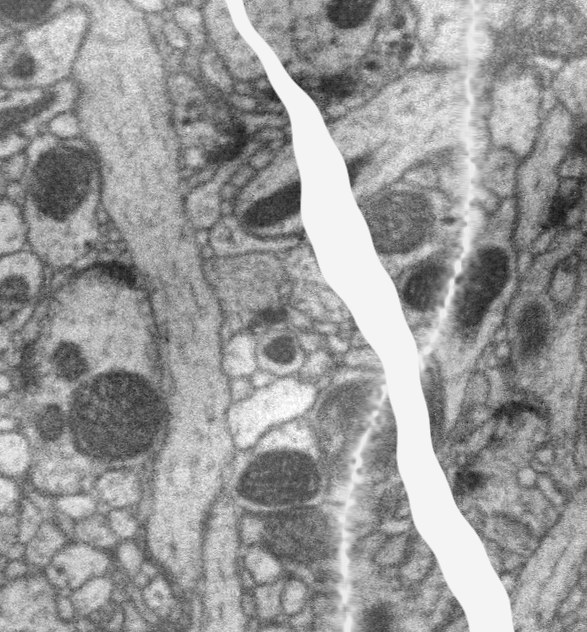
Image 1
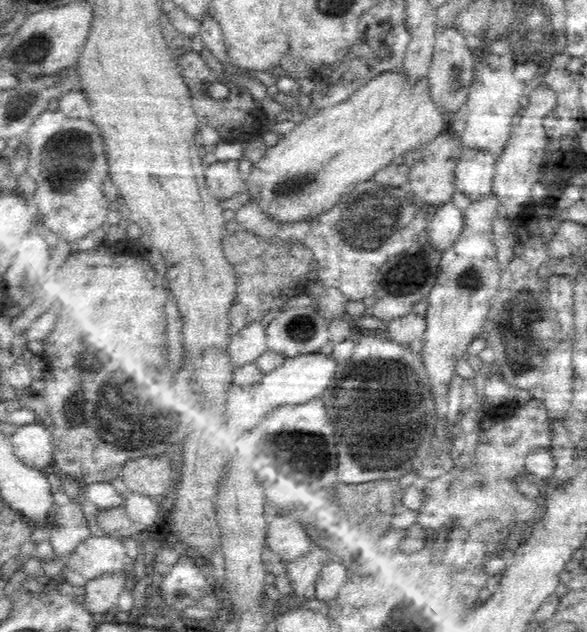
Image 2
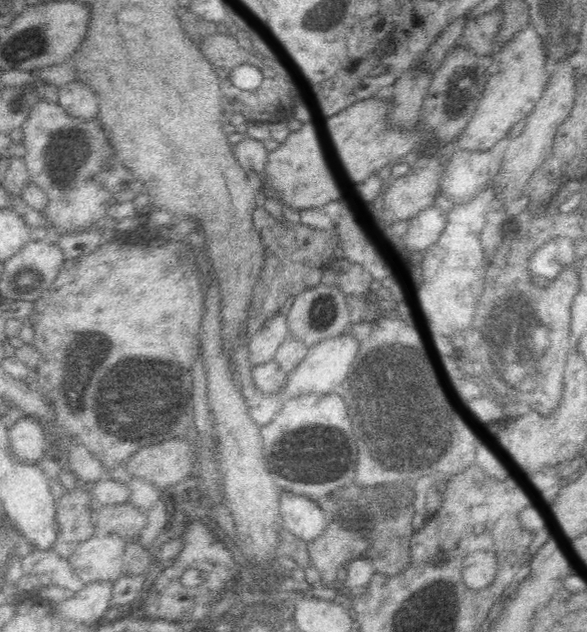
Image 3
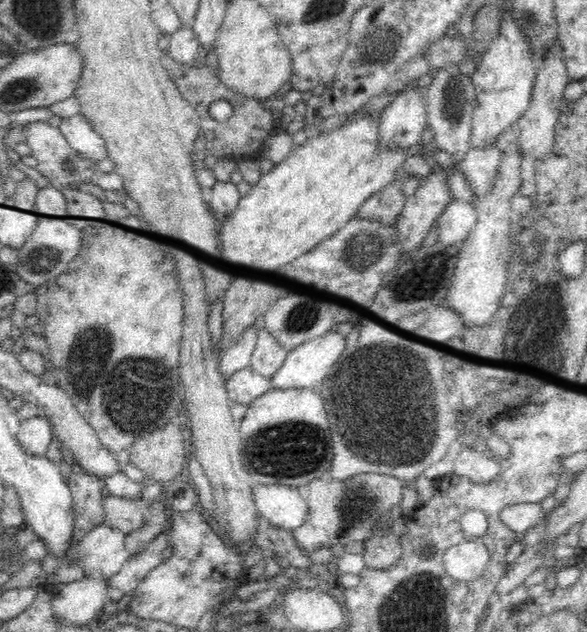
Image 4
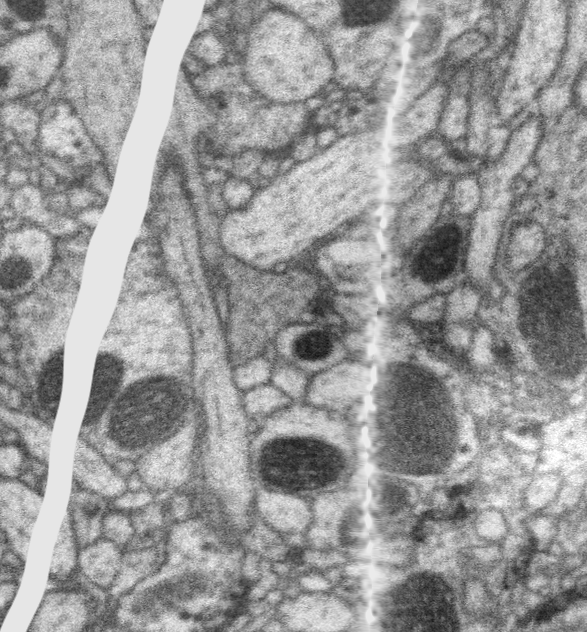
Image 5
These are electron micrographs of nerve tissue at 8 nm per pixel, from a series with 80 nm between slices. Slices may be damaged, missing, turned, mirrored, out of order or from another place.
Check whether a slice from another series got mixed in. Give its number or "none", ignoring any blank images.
none

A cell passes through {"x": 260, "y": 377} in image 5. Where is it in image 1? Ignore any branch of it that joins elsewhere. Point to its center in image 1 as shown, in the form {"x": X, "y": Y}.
{"x": 240, "y": 360}

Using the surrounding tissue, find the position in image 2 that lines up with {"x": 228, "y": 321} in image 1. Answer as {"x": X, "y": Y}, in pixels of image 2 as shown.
{"x": 245, "y": 299}

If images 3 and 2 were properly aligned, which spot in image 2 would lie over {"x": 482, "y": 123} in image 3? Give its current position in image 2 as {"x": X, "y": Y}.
{"x": 480, "y": 114}

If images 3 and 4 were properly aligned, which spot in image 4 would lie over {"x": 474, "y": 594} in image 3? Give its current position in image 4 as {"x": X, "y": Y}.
{"x": 459, "y": 589}

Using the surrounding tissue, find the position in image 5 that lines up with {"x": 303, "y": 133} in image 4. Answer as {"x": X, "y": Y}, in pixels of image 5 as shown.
{"x": 334, "y": 131}

